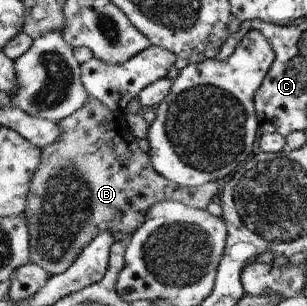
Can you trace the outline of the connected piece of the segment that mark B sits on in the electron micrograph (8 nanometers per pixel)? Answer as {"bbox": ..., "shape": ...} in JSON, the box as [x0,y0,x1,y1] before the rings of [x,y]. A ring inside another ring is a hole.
{"bbox":[23,96,224,277],"shape":[[[89,96],[87,104],[80,111],[59,122],[63,136],[55,144],[42,149],[42,164],[31,183],[27,210],[23,216],[27,218],[31,232],[30,262],[40,265],[49,277],[66,272],[82,250],[102,232],[134,235],[145,223],[150,208],[156,204],[177,200],[190,207],[206,209],[214,196],[220,195],[220,190],[224,189],[222,180],[199,188],[187,188],[161,176],[153,168],[148,154],[139,148],[138,140],[130,133],[126,123],[127,118],[122,110],[111,112],[100,101]]]}

